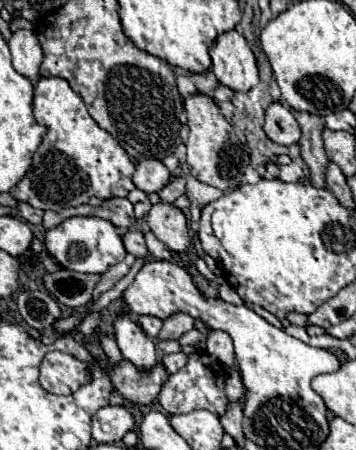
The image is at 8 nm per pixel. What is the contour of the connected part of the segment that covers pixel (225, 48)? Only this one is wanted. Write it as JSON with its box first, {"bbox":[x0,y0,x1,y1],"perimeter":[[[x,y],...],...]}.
{"bbox":[210,30,258,92],"perimeter":[[[236,30],[224,32],[216,38],[210,48],[210,58],[214,64],[212,72],[220,84],[240,92],[248,92],[258,84],[256,58],[244,36]]]}

